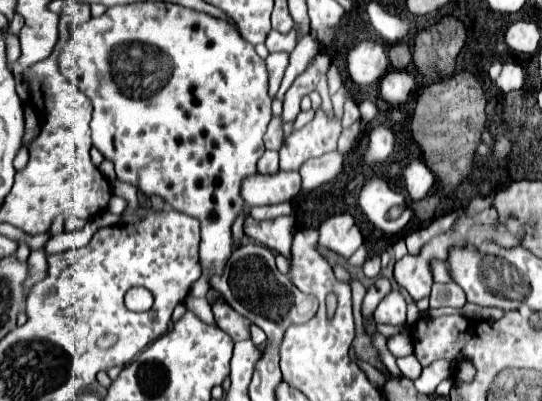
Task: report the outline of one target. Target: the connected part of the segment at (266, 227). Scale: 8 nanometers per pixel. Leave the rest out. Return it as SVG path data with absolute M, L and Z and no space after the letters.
M280 216L274 220L262 220L262 222L248 218L244 224L244 232L250 238L254 238L258 244L264 244L276 250L278 254L286 256L286 260L290 260L294 232L296 232L294 216Z

